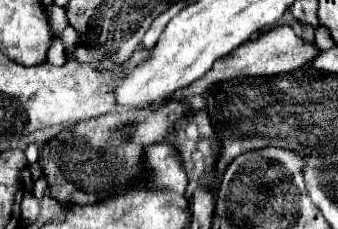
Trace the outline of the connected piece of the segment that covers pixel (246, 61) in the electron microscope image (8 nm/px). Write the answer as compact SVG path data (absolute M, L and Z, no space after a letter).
M271 26L267 30L263 30L263 34L259 36L259 40L249 40L243 46L239 46L237 50L233 50L231 54L227 54L225 58L217 60L215 66L205 74L205 78L199 78L195 84L191 84L189 88L177 90L175 92L175 100L185 100L193 94L205 94L205 90L211 90L213 84L235 78L235 76L273 76L273 74L285 74L285 72L295 72L303 66L309 66L317 56L319 56L319 46L315 42L305 42L303 38L299 38L291 26Z

